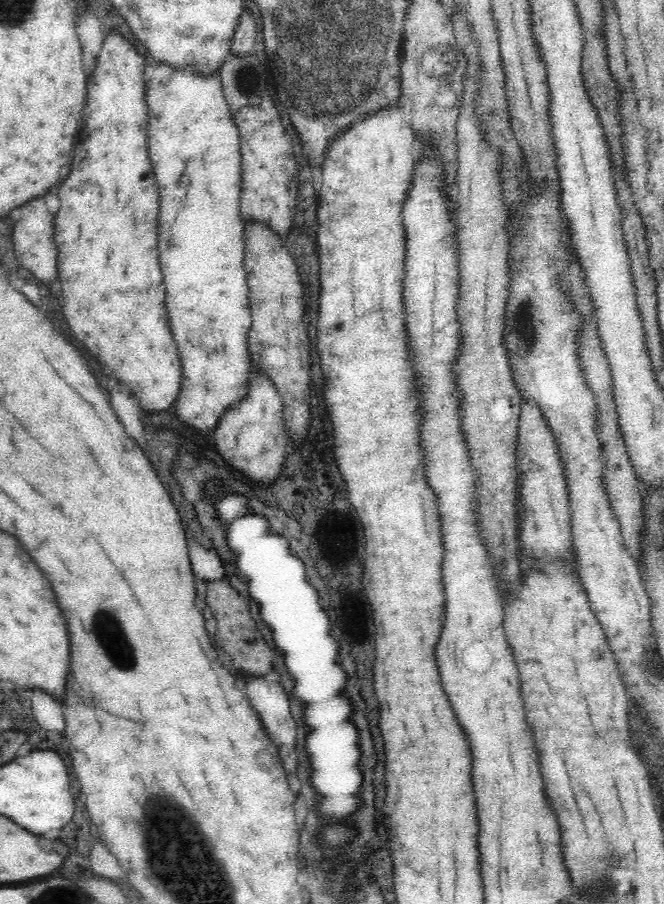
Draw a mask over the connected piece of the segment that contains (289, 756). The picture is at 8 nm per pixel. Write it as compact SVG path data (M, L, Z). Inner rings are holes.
M252 675L246 680L247 697L258 712L258 717L266 729L268 736L274 741L274 745L280 750L280 756L284 760L284 769L286 774L296 770L296 736L298 736L298 726L296 726L296 716L294 716L294 704L290 704L288 692L280 681L267 680L264 675ZM292 710L292 712L290 712Z

